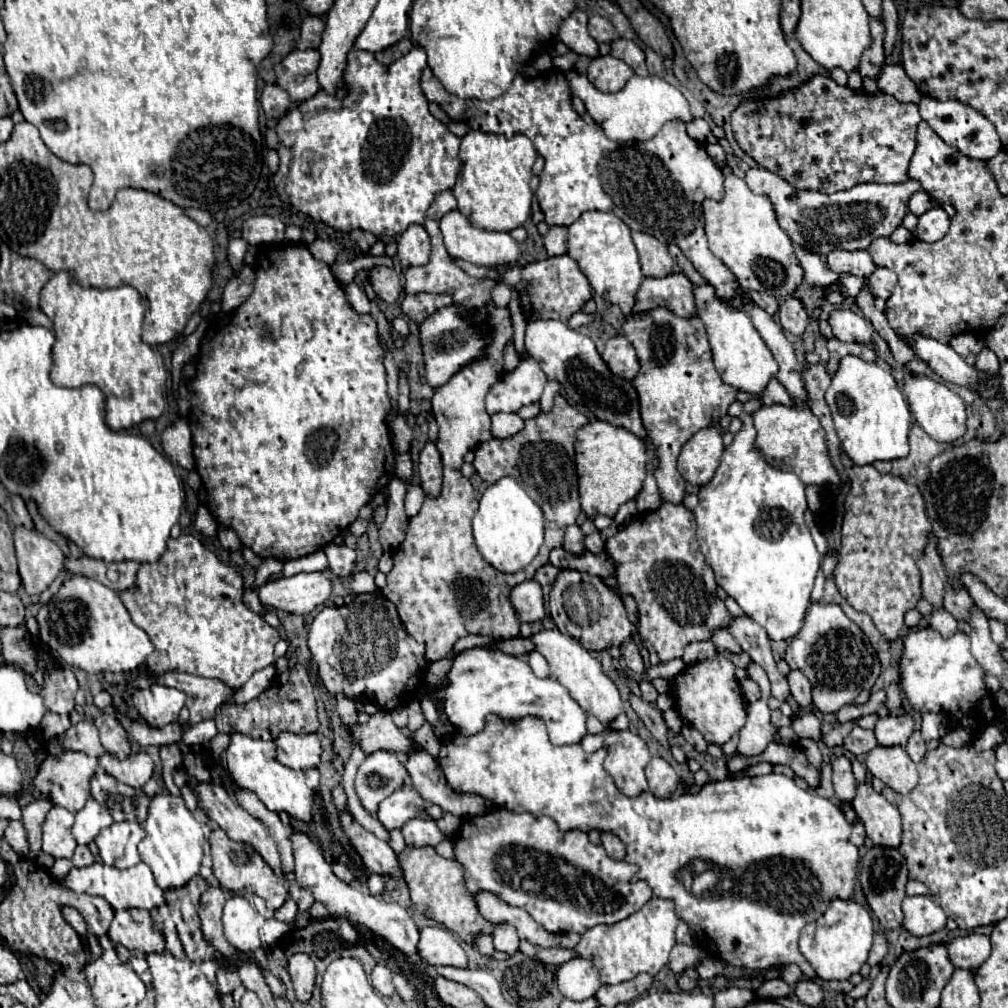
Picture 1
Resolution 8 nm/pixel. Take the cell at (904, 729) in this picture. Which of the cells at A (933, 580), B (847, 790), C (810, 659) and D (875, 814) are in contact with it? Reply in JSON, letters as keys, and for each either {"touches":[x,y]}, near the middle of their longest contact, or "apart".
{"A":"apart","B":"apart","C":"apart","D":"apart"}

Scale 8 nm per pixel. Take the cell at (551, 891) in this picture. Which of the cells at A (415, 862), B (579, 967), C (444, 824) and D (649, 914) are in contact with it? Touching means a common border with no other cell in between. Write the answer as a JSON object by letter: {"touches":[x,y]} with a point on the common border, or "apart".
{"A":{"touches":[464,875]},"B":"apart","C":{"touches":[459,829]},"D":{"touches":[618,920]}}

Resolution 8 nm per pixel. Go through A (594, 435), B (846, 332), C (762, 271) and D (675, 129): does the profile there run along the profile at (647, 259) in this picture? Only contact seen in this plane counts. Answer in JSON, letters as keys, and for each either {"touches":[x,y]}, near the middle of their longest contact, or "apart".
{"A":"apart","B":"apart","C":"apart","D":{"touches":[650,235]}}

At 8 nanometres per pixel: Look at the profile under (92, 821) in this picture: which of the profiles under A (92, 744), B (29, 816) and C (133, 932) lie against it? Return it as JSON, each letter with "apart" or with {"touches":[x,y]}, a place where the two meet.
{"A":"apart","B":"apart","C":"apart"}

